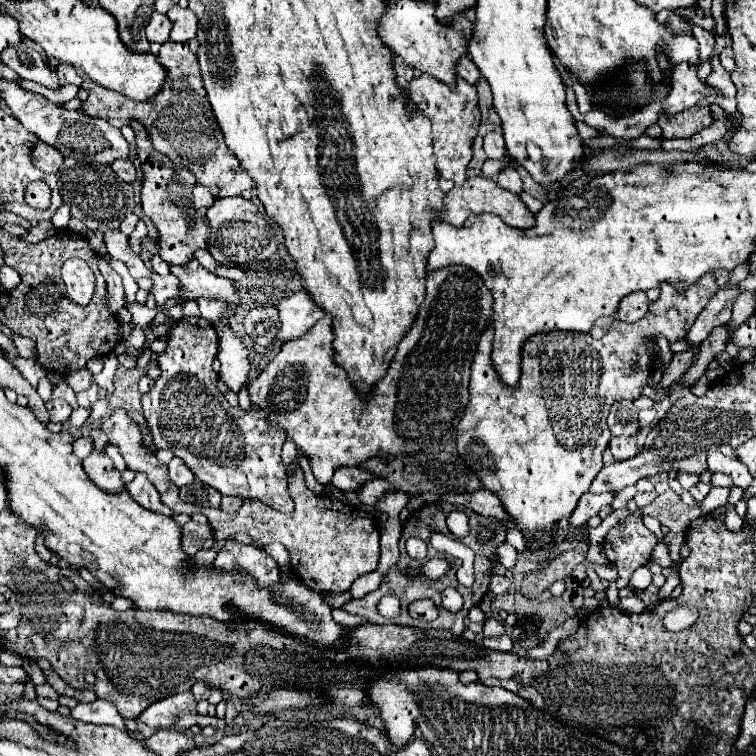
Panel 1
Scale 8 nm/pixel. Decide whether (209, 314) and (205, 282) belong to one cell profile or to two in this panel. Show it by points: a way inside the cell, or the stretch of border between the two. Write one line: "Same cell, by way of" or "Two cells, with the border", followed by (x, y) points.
Two cells, with the border (196, 301), (202, 297), (209, 297), (210, 299), (226, 299), (230, 303), (227, 314), (214, 323)

